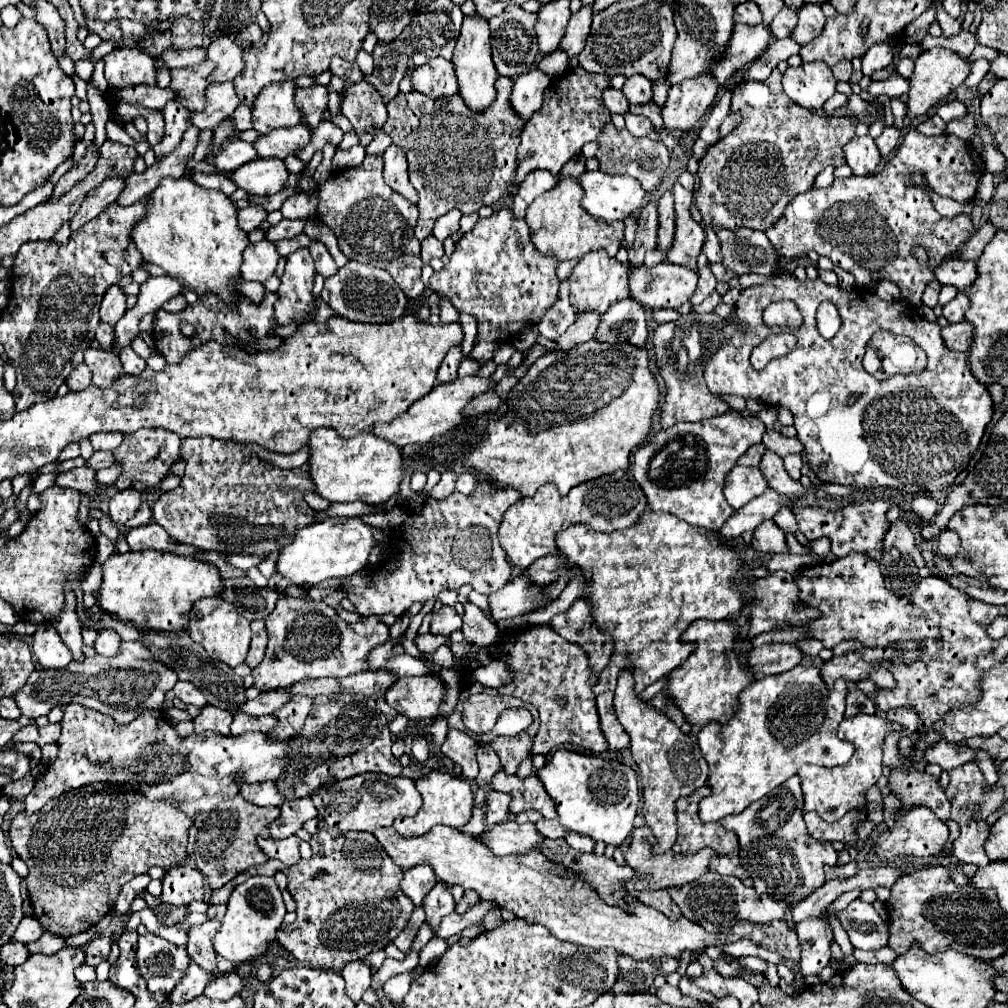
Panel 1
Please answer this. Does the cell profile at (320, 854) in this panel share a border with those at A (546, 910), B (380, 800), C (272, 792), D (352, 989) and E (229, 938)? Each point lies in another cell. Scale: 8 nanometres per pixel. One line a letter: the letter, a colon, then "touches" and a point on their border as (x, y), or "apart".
A: touches (387, 853)
B: touches (347, 831)
C: apart
D: touches (350, 962)
E: touches (276, 930)

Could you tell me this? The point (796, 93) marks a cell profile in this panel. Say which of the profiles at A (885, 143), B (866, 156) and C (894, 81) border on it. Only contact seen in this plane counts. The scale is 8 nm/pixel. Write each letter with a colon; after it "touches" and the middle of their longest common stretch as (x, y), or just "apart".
A: apart
B: apart
C: apart

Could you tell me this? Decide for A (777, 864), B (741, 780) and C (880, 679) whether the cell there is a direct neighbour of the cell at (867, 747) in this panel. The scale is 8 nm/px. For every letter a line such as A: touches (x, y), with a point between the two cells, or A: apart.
A: touches (802, 793)
B: touches (824, 765)
C: apart

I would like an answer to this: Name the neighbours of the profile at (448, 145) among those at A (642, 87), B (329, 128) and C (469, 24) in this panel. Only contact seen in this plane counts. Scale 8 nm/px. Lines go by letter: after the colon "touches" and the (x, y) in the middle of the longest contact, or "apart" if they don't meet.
A: apart
B: apart
C: touches (481, 109)

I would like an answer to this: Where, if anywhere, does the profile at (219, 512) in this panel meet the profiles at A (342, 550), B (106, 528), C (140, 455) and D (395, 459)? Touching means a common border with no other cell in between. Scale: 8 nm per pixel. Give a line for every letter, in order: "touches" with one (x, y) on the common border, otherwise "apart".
A: touches (293, 537)
B: apart
C: touches (180, 447)
D: touches (312, 476)

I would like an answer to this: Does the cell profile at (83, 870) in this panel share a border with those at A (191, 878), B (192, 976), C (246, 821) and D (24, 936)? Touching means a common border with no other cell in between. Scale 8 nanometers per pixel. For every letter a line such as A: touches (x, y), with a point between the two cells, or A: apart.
A: touches (174, 865)
B: apart
C: touches (187, 837)
D: touches (38, 921)

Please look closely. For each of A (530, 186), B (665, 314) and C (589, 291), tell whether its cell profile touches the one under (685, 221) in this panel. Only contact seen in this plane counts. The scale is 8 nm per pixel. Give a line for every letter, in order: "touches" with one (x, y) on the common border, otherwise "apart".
A: apart
B: apart
C: apart

